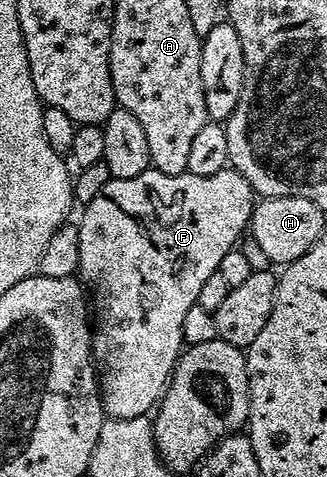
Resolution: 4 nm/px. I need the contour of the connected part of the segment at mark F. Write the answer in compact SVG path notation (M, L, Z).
M152 167L133 179L112 177L111 181L105 183L103 190L88 205L82 206L83 218L78 218L77 221L81 235L81 263L78 276L89 290L89 297L93 302L91 353L95 357L95 367L99 379L99 397L103 400L103 412L110 420L145 417L158 406L163 390L167 388L171 373L175 369L176 363L179 362L181 350L184 348L181 323L185 320L185 314L189 311L189 307L197 304L205 279L209 279L209 275L219 272L221 259L225 259L225 255L229 255L229 251L240 244L239 236L242 233L244 236L248 232L251 212L255 210L256 204L256 193L251 190L249 183L236 169L228 167L208 177L188 172L174 177L173 175L165 175Z

